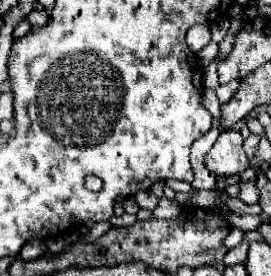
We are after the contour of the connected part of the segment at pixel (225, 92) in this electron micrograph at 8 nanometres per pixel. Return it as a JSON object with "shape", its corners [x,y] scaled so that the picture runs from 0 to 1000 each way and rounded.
{"shape":[[[856,293],[856,301],[841,301],[841,308],[812,308],[804,322],[797,322],[797,351],[812,359],[812,373],[841,373],[841,359],[871,337],[871,322],[878,322],[878,293]]]}

